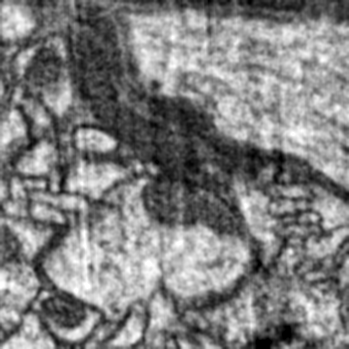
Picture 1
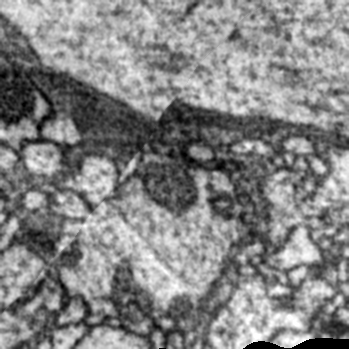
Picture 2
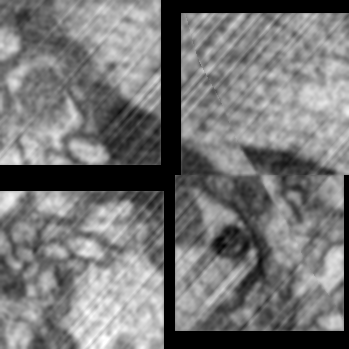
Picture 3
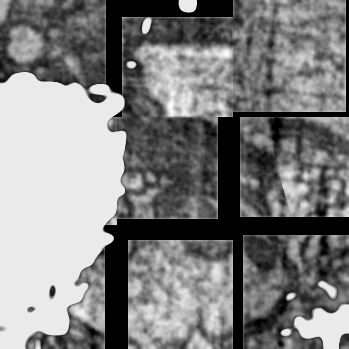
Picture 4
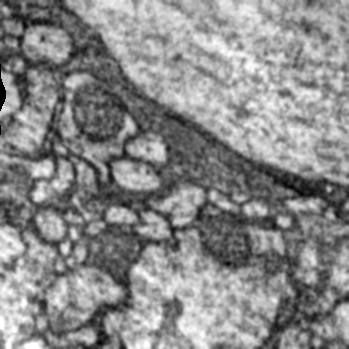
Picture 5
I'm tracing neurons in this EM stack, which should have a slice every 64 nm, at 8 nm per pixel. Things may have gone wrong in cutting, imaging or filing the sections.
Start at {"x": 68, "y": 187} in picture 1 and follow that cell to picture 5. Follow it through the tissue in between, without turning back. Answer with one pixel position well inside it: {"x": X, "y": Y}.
{"x": 181, "y": 205}

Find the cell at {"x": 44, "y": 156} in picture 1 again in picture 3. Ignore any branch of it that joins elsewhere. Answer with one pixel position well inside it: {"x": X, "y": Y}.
{"x": 60, "y": 203}

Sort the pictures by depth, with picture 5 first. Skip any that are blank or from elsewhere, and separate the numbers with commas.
5, 2, 3, 4, 1

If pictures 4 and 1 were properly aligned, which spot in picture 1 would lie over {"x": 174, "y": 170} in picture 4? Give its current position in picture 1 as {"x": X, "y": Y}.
{"x": 164, "y": 161}

